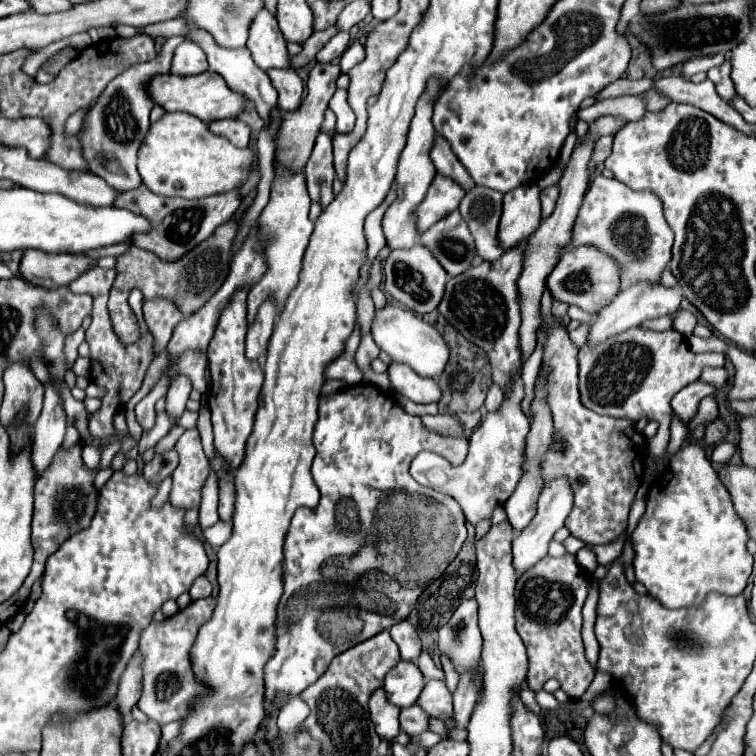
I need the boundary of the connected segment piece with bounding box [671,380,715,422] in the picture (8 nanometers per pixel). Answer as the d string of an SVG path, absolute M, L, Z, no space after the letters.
M693 382L689 386L685 386L681 392L675 394L675 398L671 400L671 406L673 406L673 412L675 416L681 420L681 422L689 422L695 414L697 414L697 408L699 408L699 402L713 394L715 388L711 384L705 384L705 382Z

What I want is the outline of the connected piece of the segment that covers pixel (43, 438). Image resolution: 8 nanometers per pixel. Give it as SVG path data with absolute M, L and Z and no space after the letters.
M45 386L45 404L37 424L33 426L33 446L31 446L31 464L35 476L41 478L41 472L49 468L55 452L59 450L65 436L65 410L61 396L53 386Z

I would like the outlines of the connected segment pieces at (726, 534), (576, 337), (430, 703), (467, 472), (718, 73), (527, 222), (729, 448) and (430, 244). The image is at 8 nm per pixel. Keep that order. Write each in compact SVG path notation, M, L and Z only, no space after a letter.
M699 444L681 446L681 450L671 458L667 470L663 470L651 484L647 498L647 510L633 532L633 568L637 582L641 582L653 598L667 608L687 608L691 604L701 604L709 592L737 596L745 590L753 572L753 556L745 548L749 540L747 528L737 516L727 488L721 486L715 468Z
M581 324L577 330L569 332L571 342L573 342L577 348L581 348L581 346L587 342L587 332L589 332L589 326L591 326L591 324Z
M429 680L429 684L423 688L421 696L417 698L417 704L433 718L447 720L453 716L453 704L451 704L451 692L447 690L443 680Z
M519 370L519 374L511 380L499 410L489 412L485 420L475 428L473 436L469 438L469 454L461 466L451 466L443 456L433 452L421 452L411 462L411 476L423 486L455 498L463 508L467 522L473 526L483 518L491 518L491 512L509 500L521 480L523 446L525 434L529 432L529 420L521 408L523 398L525 386Z
M725 60L717 68L711 68L707 72L707 76L709 76L709 80L713 80L719 96L725 102L731 102L735 98L735 88L733 88L733 80L731 80L731 64L729 64L729 60Z
M523 184L503 196L503 214L499 224L497 244L503 250L513 248L513 244L521 244L527 240L535 228L541 224L541 202L539 202L539 186Z
M720 442L717 446L713 447L711 460L719 464L726 464L731 460L735 451L736 447L732 443Z
M457 210L433 224L429 230L421 232L419 242L433 252L435 260L441 262L449 276L465 272L477 254L473 236Z

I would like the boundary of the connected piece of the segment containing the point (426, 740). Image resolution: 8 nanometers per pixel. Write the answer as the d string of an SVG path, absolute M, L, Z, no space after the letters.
M423 732L421 736L415 736L415 738L409 740L409 744L417 744L417 746L421 746L423 750L433 748L437 742L439 742L439 736L433 734L433 732Z

